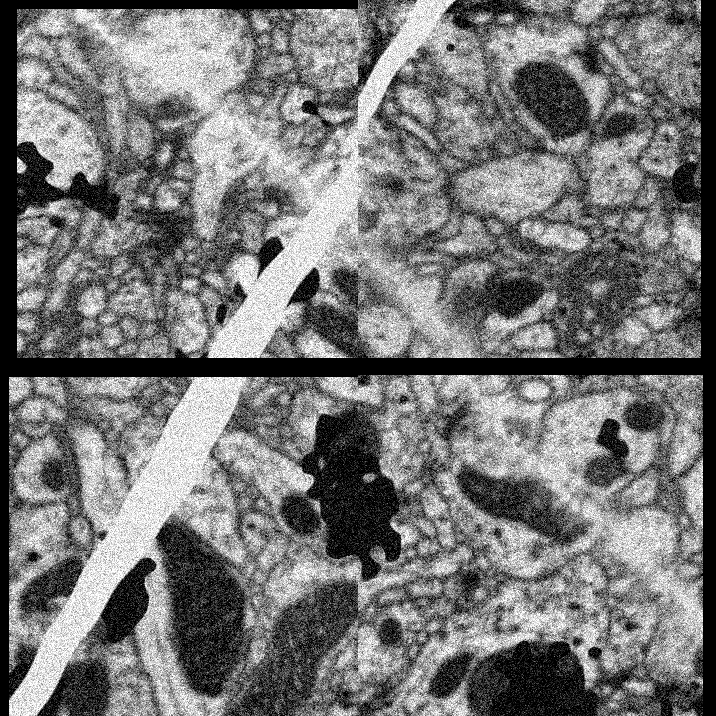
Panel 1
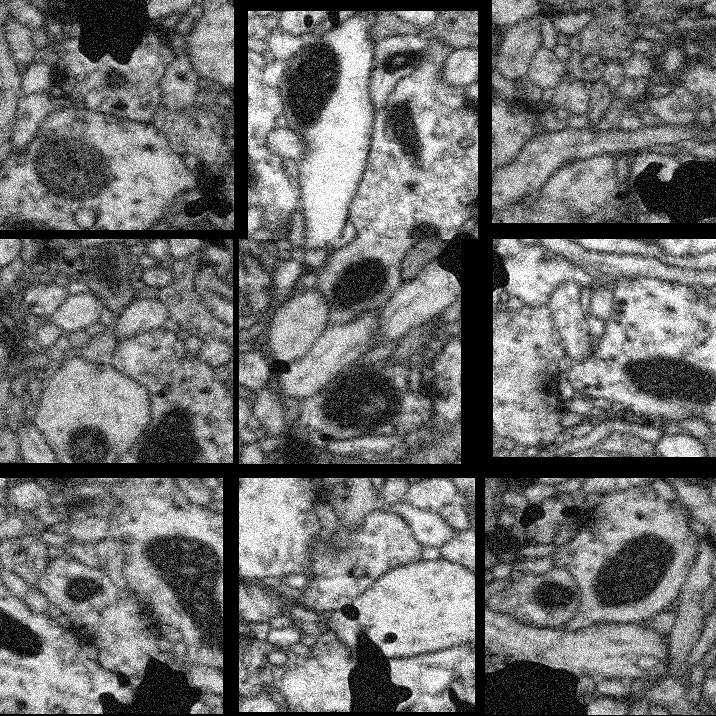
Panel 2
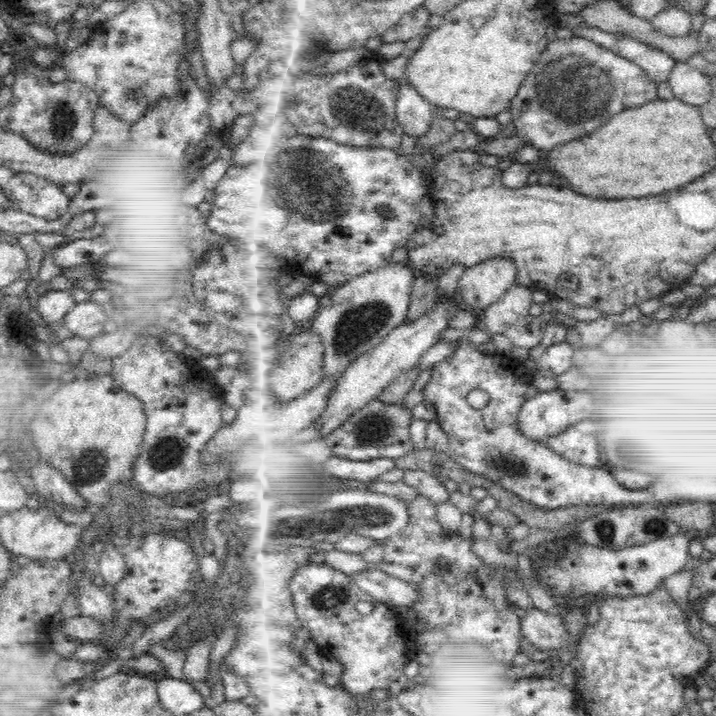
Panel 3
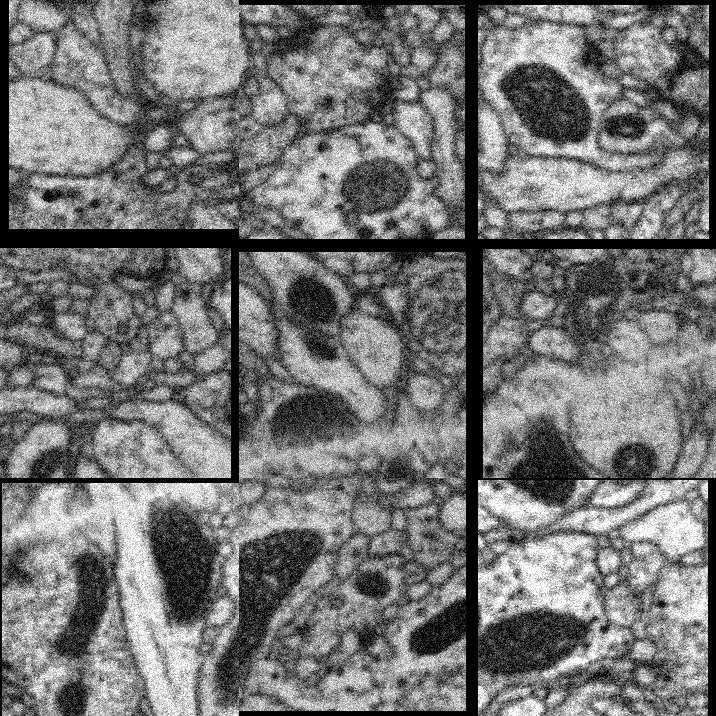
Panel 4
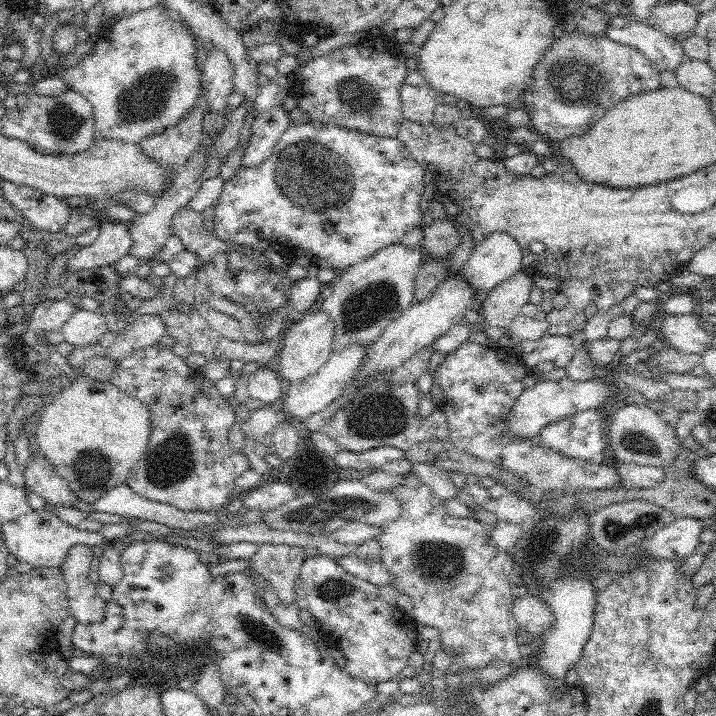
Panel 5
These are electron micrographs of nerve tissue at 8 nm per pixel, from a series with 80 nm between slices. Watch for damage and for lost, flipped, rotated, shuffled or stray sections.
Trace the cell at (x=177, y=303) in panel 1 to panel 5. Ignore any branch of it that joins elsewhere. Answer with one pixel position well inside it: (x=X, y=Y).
(x=530, y=324)

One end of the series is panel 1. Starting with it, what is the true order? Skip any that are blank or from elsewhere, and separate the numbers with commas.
1, 4, 2, 5, 3

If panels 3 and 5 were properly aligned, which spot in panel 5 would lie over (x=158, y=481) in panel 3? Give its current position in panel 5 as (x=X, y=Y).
(x=157, y=491)

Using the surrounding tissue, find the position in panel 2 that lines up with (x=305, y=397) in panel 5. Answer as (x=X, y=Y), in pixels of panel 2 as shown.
(x=288, y=384)

